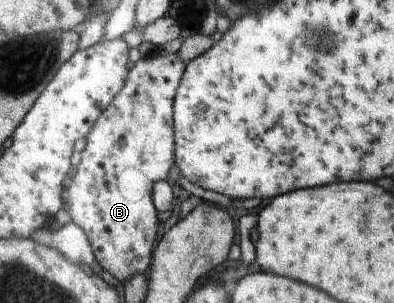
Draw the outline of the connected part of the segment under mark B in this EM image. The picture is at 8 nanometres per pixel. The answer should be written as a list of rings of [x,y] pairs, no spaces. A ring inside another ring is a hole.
[[[157,49],[134,64],[125,79],[124,88],[100,114],[85,137],[86,146],[72,184],[65,193],[66,210],[86,234],[97,264],[122,283],[134,274],[146,274],[152,264],[152,249],[159,231],[152,186],[158,180],[167,180],[170,168],[174,167],[172,106],[186,66],[177,53],[160,54]]]

